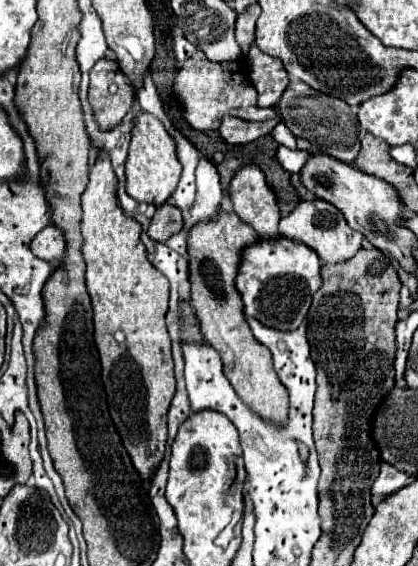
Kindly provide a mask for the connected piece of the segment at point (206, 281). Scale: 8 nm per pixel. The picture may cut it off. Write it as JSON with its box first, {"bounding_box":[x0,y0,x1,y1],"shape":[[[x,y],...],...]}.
{"bounding_box":[188,211,288,427],"shape":[[[220,211],[220,215],[212,221],[204,221],[192,227],[190,237],[188,237],[188,257],[190,257],[190,283],[192,283],[192,305],[196,309],[196,317],[200,321],[200,331],[204,339],[218,351],[222,363],[224,363],[224,375],[234,387],[234,391],[242,397],[242,401],[258,413],[264,421],[276,423],[278,427],[286,425],[288,421],[288,393],[286,387],[280,383],[278,375],[274,373],[274,363],[272,363],[272,353],[266,349],[260,341],[254,339],[254,333],[250,333],[246,315],[242,313],[242,295],[238,293],[234,285],[234,277],[238,275],[240,263],[242,263],[242,253],[246,247],[254,245],[258,241],[258,235],[254,229],[250,229],[248,223],[240,221],[240,217],[234,211]]]}

